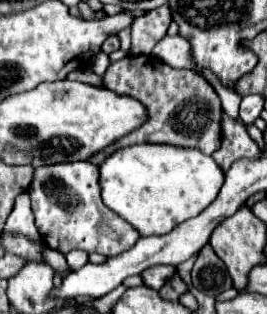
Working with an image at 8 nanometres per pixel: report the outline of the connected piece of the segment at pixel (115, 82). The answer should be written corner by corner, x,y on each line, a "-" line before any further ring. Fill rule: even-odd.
126,55
124,59
110,63
106,73
102,75
102,87
130,95
138,99
148,113
148,121
134,129
130,135
118,139
106,149
92,155
90,163
96,167
102,165
106,155
114,153
118,147
128,147
132,143
166,143
176,147
194,147
206,155
212,155
220,149
222,143
222,105
220,97
212,89
212,85
192,71
174,71
170,65
162,63
152,55

